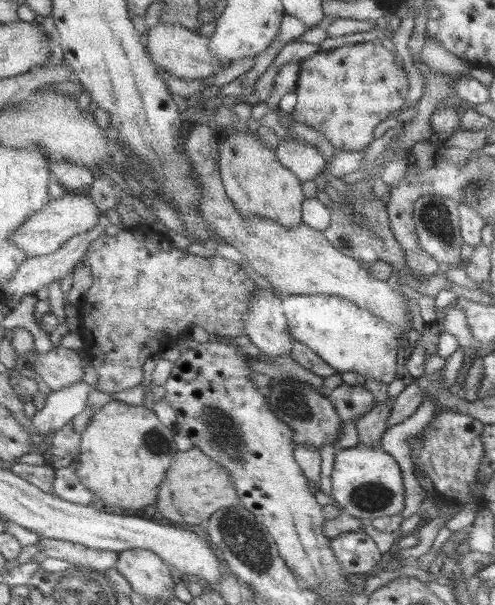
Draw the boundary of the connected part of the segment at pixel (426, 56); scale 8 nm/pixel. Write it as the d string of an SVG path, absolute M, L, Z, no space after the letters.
M427 33L424 34L424 39L421 63L425 63L433 70L438 70L442 73L454 75L469 73L470 69L465 65L464 60L458 59L452 53L448 53L442 45L438 45L438 42Z

